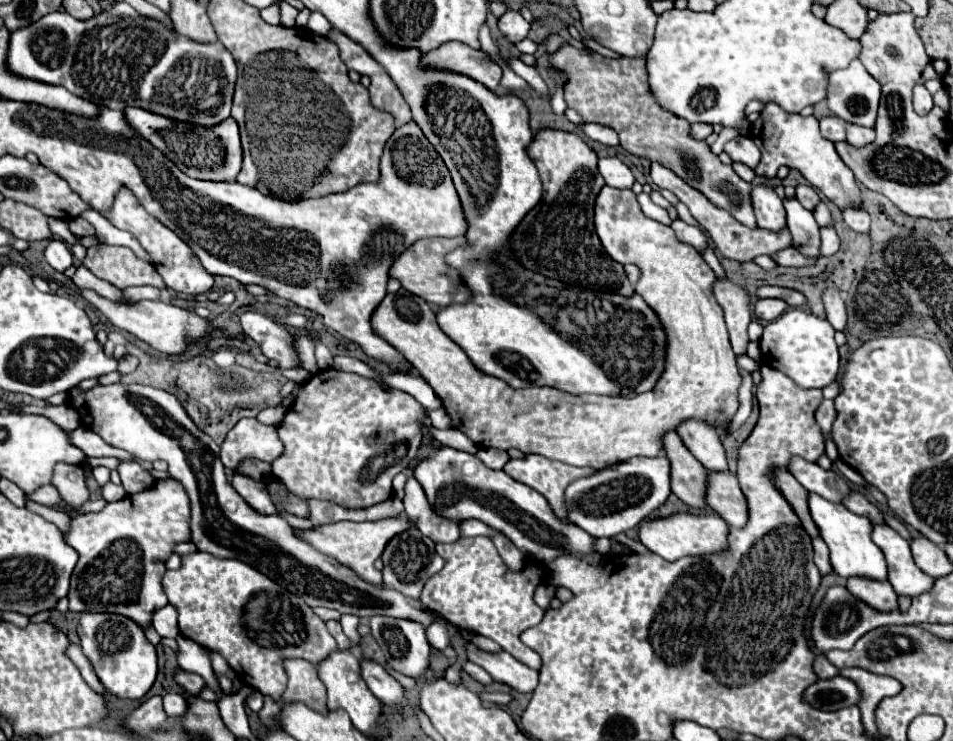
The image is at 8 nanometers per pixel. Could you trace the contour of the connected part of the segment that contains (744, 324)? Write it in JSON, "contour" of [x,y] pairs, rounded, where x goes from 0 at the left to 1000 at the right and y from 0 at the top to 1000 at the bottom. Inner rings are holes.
{"contour":[[[762,377],[762,379],[749,382],[749,401],[753,412],[760,417],[760,433],[766,449],[766,463],[768,463],[770,476],[772,479],[783,476],[783,468],[787,463],[785,439],[789,433],[785,395]]]}

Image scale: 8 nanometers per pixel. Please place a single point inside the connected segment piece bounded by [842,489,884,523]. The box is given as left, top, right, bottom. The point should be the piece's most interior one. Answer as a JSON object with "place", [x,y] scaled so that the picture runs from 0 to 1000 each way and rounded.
{"place":[898,677]}

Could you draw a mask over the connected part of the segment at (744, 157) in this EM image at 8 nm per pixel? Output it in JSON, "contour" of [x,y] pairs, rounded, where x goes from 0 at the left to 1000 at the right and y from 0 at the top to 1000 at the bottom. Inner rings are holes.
{"contour":[[[770,185],[760,196],[760,204],[768,212],[768,217],[781,220],[787,228],[793,228],[797,217],[797,201],[791,196],[791,190],[787,190],[787,185]]]}

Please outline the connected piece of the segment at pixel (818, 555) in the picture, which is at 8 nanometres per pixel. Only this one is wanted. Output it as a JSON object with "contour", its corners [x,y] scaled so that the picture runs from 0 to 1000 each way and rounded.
{"contour":[[[854,725],[852,727],[852,738],[854,738],[854,760],[856,765],[860,768],[863,776],[871,773],[873,771],[873,762],[869,757],[869,741],[867,741],[867,733],[860,727],[860,725]]]}

